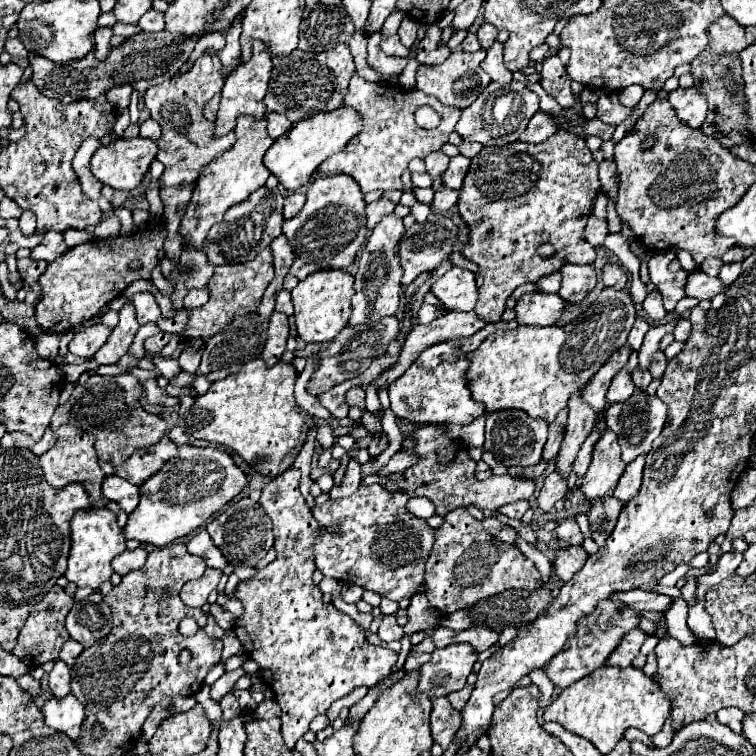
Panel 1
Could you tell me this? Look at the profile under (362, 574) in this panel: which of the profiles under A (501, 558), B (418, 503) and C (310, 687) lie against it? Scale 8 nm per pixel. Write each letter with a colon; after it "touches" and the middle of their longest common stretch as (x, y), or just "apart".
A: touches (428, 554)
B: touches (411, 513)
C: touches (316, 538)

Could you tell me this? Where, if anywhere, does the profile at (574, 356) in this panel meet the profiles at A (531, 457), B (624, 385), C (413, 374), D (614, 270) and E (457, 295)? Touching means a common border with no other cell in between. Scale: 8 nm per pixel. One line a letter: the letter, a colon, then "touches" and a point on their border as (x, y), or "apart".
A: touches (520, 410)
B: apart
C: touches (468, 386)
D: touches (616, 289)
E: apart

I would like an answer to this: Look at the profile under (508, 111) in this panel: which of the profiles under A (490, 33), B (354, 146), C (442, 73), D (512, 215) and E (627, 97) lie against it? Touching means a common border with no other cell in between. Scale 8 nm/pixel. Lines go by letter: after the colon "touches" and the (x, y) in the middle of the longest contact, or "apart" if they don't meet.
A: apart
B: touches (458, 120)
C: touches (477, 97)
D: touches (500, 145)
E: apart

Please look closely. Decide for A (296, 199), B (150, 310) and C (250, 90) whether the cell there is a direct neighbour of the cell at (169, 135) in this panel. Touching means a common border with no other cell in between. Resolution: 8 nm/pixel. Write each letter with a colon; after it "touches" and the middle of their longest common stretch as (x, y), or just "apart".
A: apart
B: apart
C: touches (219, 135)

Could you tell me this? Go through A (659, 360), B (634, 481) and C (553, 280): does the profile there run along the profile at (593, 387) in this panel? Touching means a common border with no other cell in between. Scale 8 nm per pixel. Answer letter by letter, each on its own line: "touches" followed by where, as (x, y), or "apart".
A: apart
B: apart
C: apart

